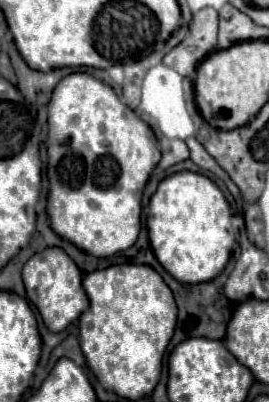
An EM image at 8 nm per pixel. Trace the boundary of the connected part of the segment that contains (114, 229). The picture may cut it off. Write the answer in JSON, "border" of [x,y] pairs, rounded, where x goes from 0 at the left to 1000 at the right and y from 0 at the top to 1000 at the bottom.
{"border":[[[264,182],[212,206],[182,251],[175,391],[175,525],[197,575],[353,639],[413,639],[435,624],[480,619],[524,570],[524,490],[539,455],[599,396],[561,316],[494,271],[450,256],[405,211],[331,182]]]}

